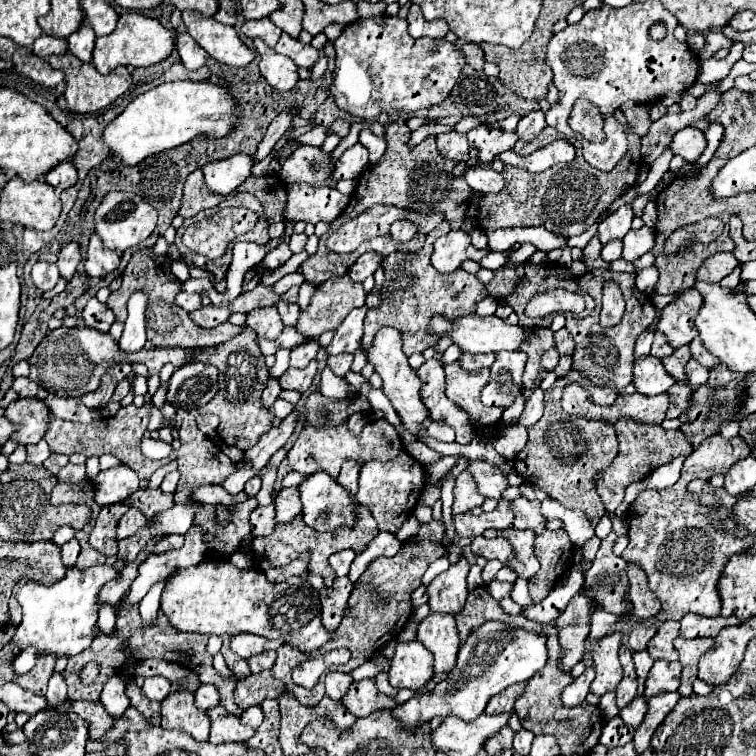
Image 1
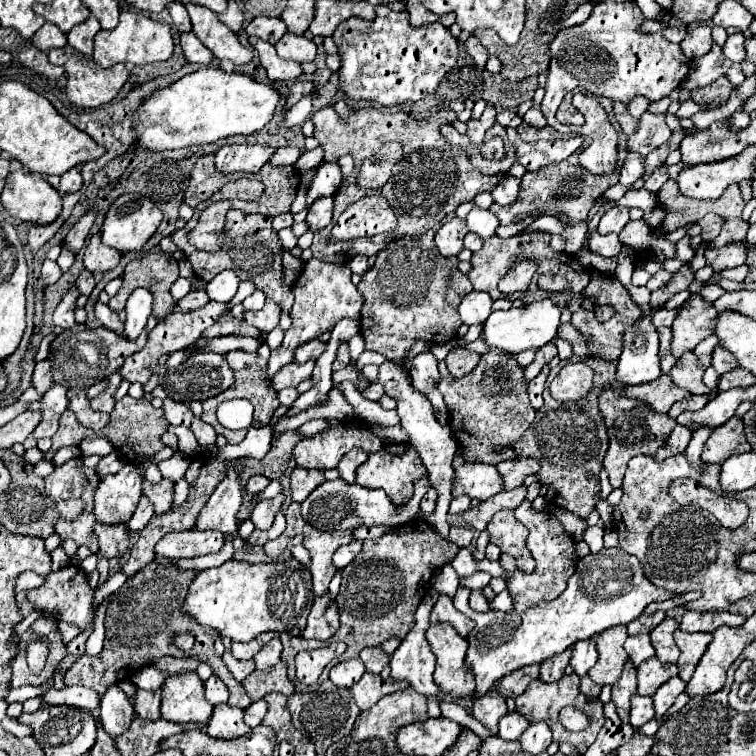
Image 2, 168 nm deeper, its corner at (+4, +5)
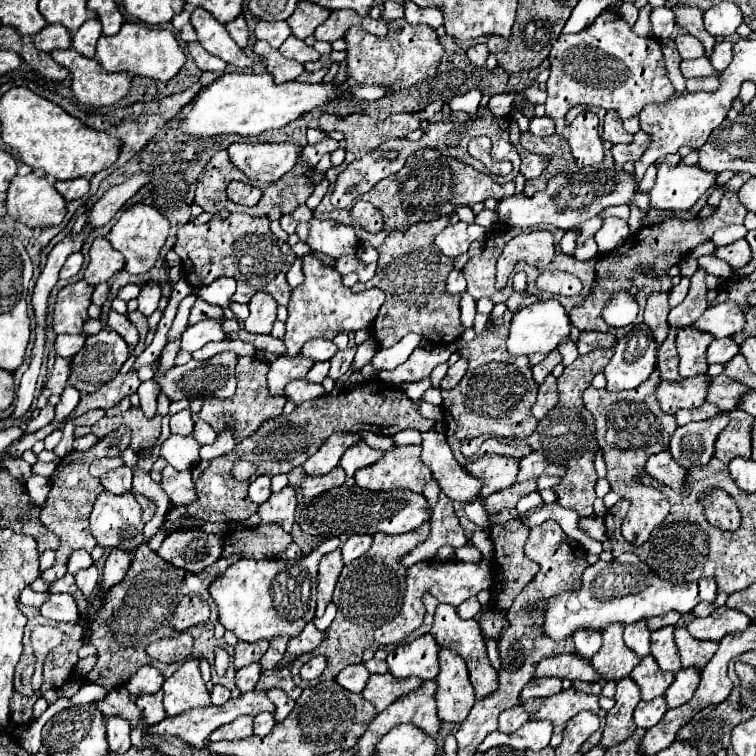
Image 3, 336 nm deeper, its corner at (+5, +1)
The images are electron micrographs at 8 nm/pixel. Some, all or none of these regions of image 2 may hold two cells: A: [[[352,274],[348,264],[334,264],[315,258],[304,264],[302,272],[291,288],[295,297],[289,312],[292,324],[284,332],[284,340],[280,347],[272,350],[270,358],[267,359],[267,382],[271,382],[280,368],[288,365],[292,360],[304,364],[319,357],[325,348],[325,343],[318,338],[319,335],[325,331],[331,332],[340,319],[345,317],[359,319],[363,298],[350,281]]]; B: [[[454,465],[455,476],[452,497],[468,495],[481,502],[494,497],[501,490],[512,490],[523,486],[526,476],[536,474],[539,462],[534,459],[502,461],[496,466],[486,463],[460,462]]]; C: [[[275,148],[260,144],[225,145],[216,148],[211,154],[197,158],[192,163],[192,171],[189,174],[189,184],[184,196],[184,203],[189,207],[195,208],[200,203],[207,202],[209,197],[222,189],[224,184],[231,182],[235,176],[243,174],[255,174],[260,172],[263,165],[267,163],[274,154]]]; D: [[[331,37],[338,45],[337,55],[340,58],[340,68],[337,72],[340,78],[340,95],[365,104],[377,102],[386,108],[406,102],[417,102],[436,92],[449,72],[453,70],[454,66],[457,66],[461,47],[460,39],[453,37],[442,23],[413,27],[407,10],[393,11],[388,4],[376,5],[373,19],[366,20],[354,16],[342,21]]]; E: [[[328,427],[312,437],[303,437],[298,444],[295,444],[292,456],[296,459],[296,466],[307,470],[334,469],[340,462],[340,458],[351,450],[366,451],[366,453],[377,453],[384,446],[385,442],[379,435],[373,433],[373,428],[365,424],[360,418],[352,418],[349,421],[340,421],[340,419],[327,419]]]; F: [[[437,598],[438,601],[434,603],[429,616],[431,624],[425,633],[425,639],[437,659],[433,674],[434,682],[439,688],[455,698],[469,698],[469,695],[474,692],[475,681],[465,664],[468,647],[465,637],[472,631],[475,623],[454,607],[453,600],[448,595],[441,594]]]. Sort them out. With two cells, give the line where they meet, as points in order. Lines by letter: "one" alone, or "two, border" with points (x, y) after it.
A: two, border (317, 338), (311, 338), (302, 343), (294, 351), (293, 359)
B: two, border (495, 466), (494, 468), (501, 476), (503, 489)
C: two, border (212, 153), (213, 164), (219, 170), (224, 174), (232, 173), (235, 175)
D: one
E: one
F: two, border (431, 624), (441, 621), (447, 622), (464, 638)

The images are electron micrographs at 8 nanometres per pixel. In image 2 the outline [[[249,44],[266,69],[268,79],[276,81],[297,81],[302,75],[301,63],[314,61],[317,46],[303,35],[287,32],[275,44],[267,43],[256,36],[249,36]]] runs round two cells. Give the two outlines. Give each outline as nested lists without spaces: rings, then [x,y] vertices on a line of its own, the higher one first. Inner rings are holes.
[[[287,32],[275,43],[276,52],[282,59],[304,63],[314,61],[317,55],[317,46],[314,41],[306,39],[303,35],[294,35]]]
[[[249,36],[249,44],[259,58],[259,63],[266,69],[268,79],[276,81],[297,81],[302,75],[301,63],[282,59],[276,52],[275,44],[267,43],[256,36]]]

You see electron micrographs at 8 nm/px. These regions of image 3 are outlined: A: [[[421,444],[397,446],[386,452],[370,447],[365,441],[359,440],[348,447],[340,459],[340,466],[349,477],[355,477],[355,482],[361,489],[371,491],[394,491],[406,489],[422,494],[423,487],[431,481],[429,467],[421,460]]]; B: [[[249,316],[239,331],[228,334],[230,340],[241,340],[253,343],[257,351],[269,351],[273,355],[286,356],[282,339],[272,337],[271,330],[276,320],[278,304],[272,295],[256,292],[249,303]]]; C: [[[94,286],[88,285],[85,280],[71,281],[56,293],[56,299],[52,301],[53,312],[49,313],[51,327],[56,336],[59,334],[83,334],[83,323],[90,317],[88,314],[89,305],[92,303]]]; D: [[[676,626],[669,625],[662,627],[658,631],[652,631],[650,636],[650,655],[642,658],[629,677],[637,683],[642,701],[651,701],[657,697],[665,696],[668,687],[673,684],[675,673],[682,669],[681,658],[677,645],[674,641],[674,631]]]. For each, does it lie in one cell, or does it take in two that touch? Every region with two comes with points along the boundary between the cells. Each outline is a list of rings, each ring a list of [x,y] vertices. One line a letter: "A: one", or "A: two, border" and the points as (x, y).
A: two, border (384, 452), (375, 462), (359, 468), (354, 473), (354, 476)
B: two, border (242, 327), (250, 332), (269, 334)
C: one
D: two, border (650, 655), (663, 670), (669, 670), (673, 674)

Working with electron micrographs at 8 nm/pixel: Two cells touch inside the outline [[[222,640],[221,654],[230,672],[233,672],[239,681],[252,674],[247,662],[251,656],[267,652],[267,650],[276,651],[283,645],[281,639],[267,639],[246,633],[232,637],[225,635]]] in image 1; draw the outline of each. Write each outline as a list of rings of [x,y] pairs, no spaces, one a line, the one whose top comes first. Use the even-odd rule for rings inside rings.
[[[242,633],[231,637],[230,648],[240,658],[248,661],[251,656],[267,652],[267,650],[276,651],[282,645],[283,641],[281,639],[267,639],[263,636]]]
[[[225,635],[222,637],[223,643],[221,647],[221,654],[226,660],[226,664],[230,669],[230,672],[234,673],[234,676],[240,681],[245,677],[250,676],[252,672],[250,671],[249,664],[244,658],[240,658],[238,654],[232,652],[230,648],[231,637]]]

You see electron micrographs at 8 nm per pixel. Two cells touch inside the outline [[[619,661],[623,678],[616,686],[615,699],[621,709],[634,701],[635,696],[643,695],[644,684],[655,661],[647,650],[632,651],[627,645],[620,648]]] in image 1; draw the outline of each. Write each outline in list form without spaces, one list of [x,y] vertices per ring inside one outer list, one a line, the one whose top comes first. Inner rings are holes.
[[[627,645],[619,650],[619,661],[623,669],[623,678],[615,689],[615,699],[619,709],[625,708],[637,696],[638,679],[632,659],[632,649]]]
[[[647,650],[633,651],[632,659],[634,662],[634,667],[636,668],[635,670],[639,682],[637,695],[643,695],[644,684],[655,661]]]

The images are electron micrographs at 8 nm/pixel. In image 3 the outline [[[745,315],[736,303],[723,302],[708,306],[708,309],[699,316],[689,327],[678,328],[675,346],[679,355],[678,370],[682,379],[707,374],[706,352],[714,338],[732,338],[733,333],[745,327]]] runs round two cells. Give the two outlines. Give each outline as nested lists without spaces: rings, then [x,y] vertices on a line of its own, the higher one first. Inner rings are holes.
[[[723,302],[714,306],[709,305],[690,327],[721,339],[732,338],[733,333],[745,327],[745,323],[745,315],[736,303]]]
[[[694,327],[678,328],[675,346],[679,355],[678,370],[682,379],[707,374],[706,352],[714,337]]]

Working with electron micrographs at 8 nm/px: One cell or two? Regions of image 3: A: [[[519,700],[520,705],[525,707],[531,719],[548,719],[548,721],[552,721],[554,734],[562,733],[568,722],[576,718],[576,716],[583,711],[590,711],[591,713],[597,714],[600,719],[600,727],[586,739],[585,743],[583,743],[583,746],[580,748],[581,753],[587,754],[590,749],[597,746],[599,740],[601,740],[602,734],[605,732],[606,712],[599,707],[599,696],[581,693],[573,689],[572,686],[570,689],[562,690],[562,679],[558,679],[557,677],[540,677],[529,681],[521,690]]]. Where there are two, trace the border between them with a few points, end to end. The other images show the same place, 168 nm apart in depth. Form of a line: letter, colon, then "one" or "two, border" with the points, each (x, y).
A: two, border (561, 690), (548, 697), (533, 697), (520, 702)

